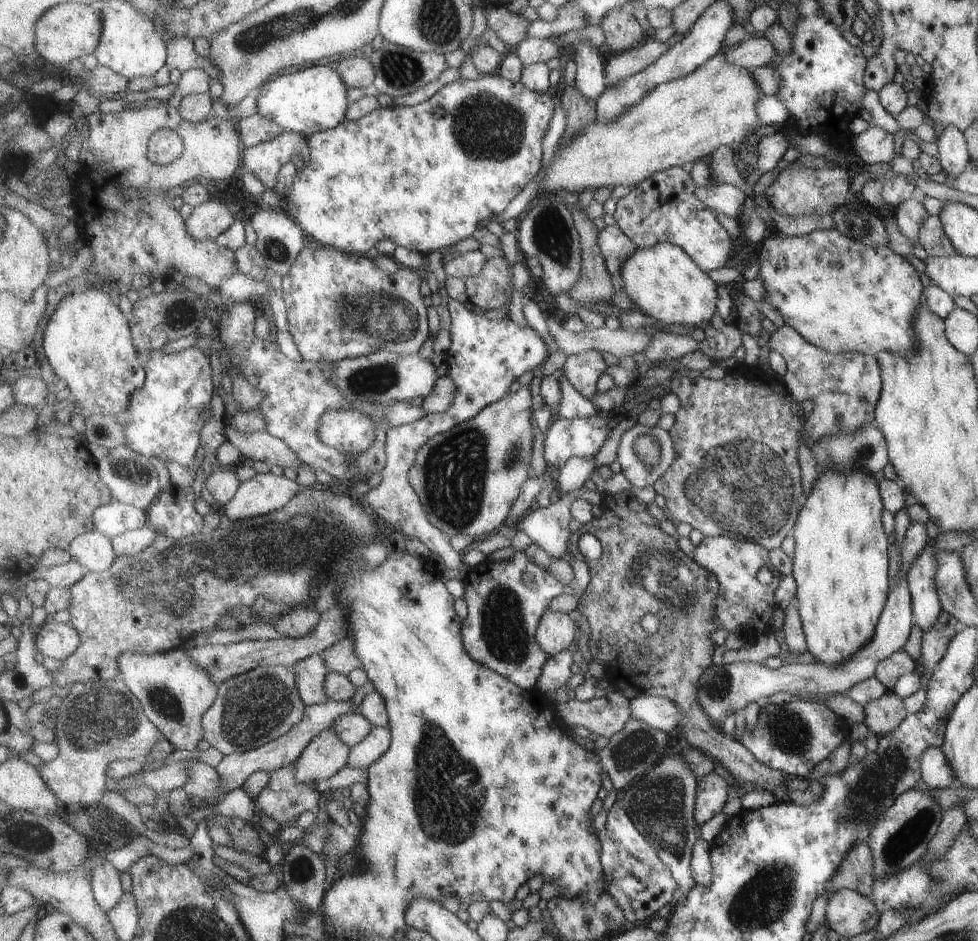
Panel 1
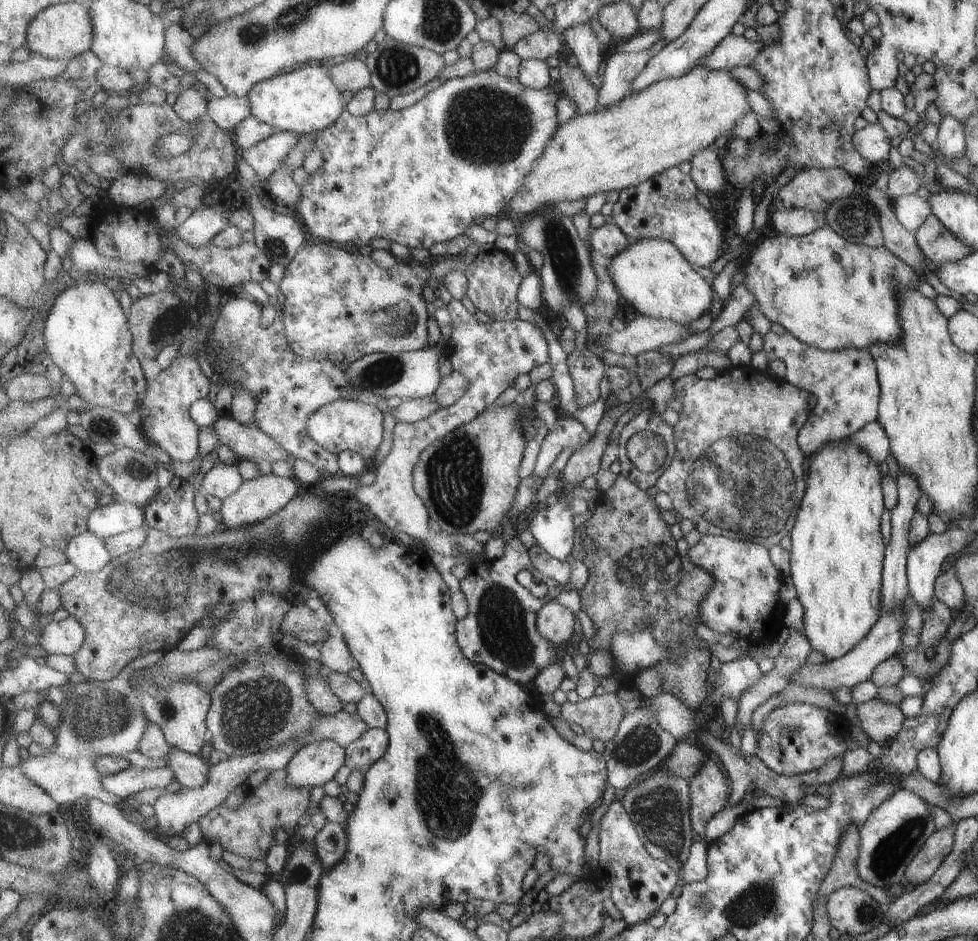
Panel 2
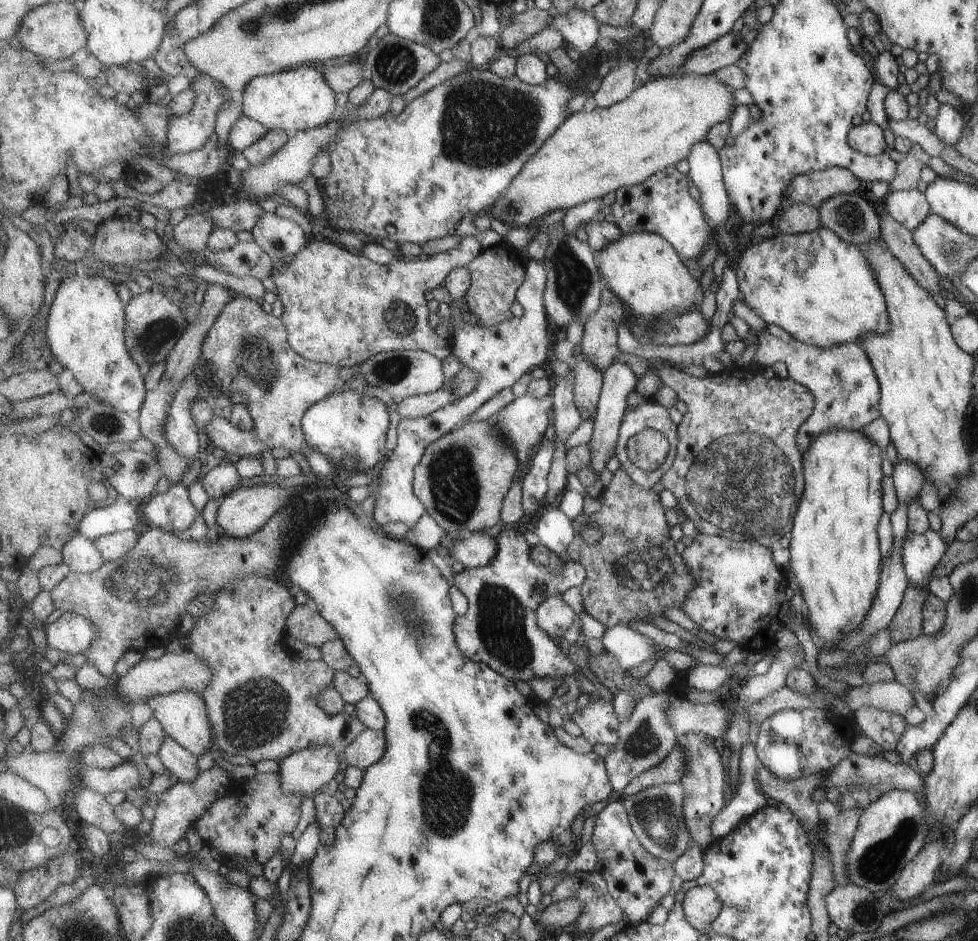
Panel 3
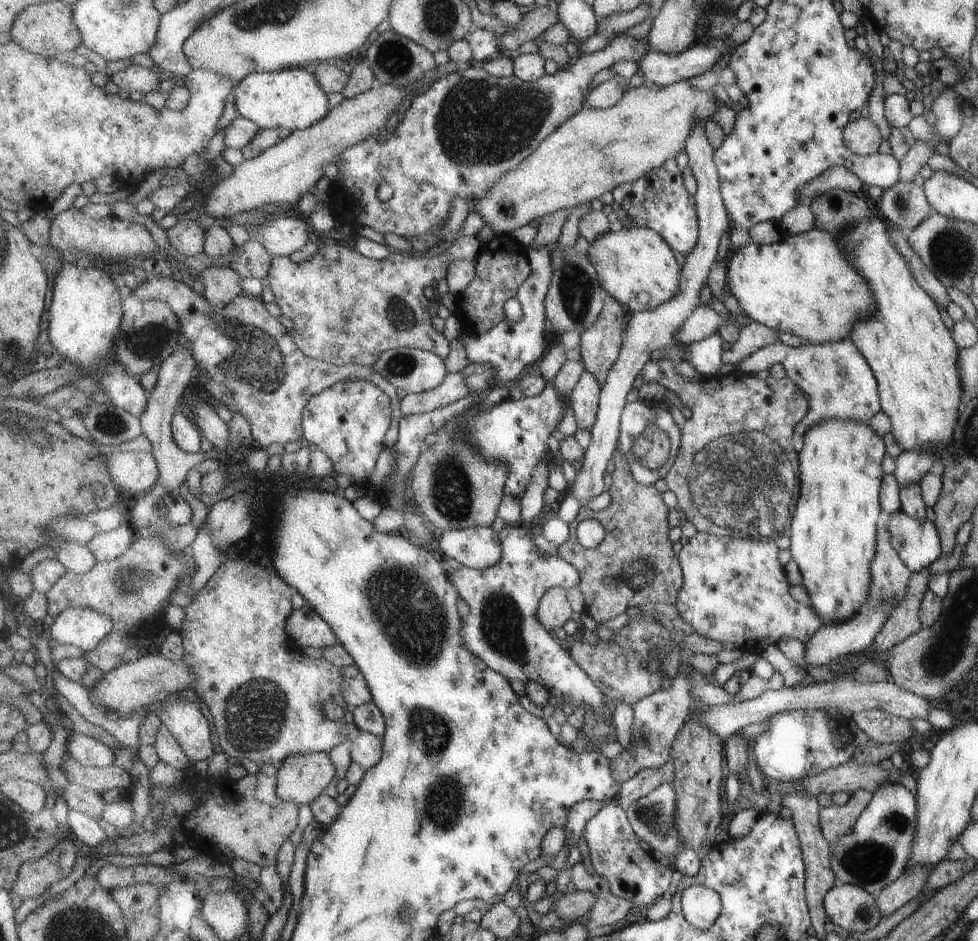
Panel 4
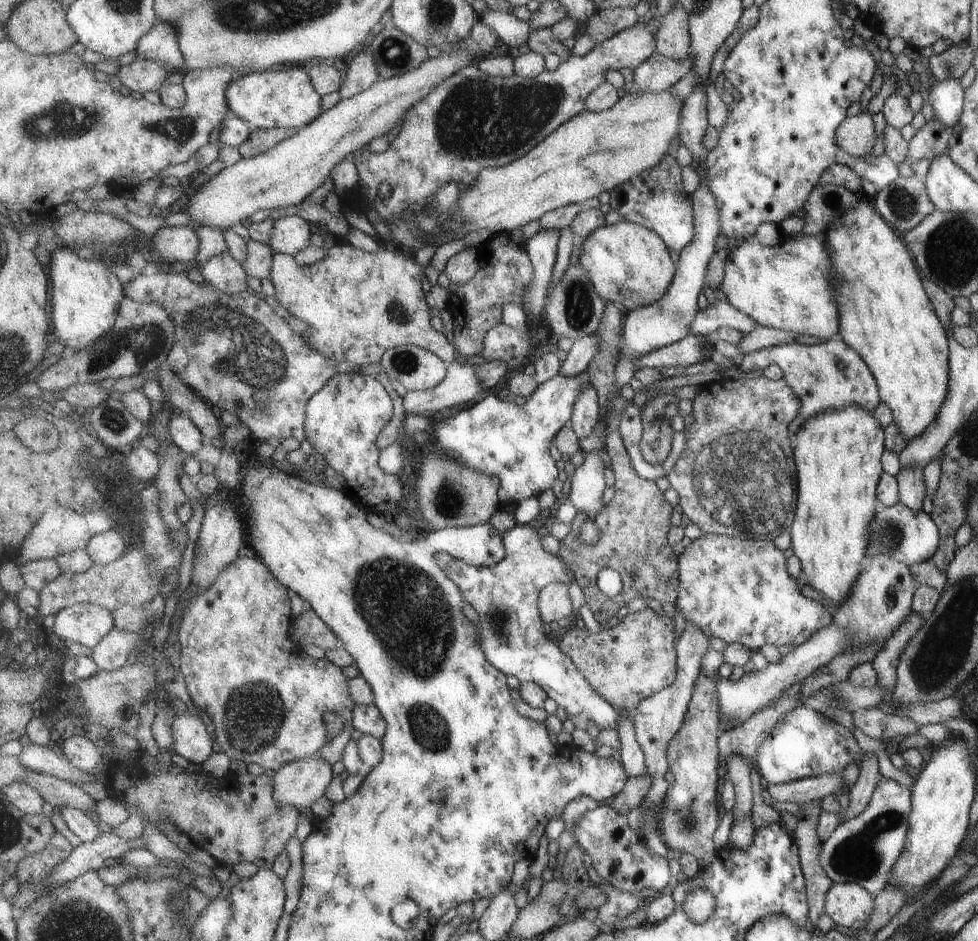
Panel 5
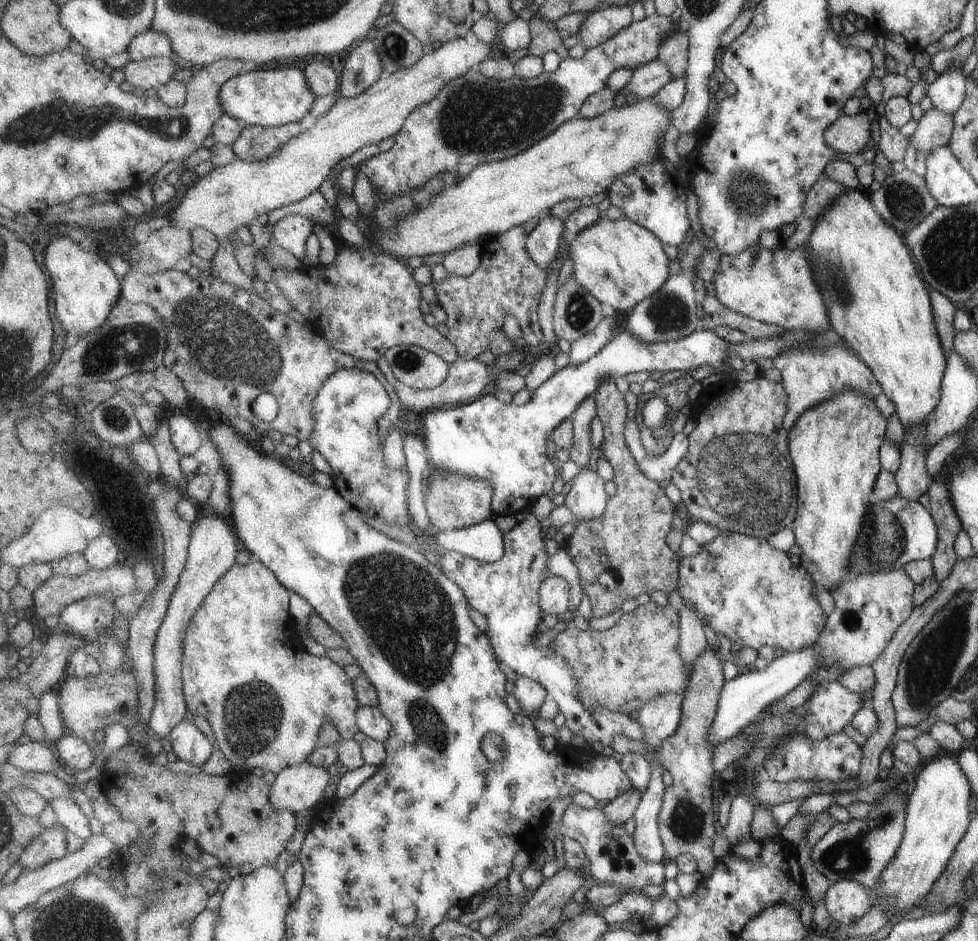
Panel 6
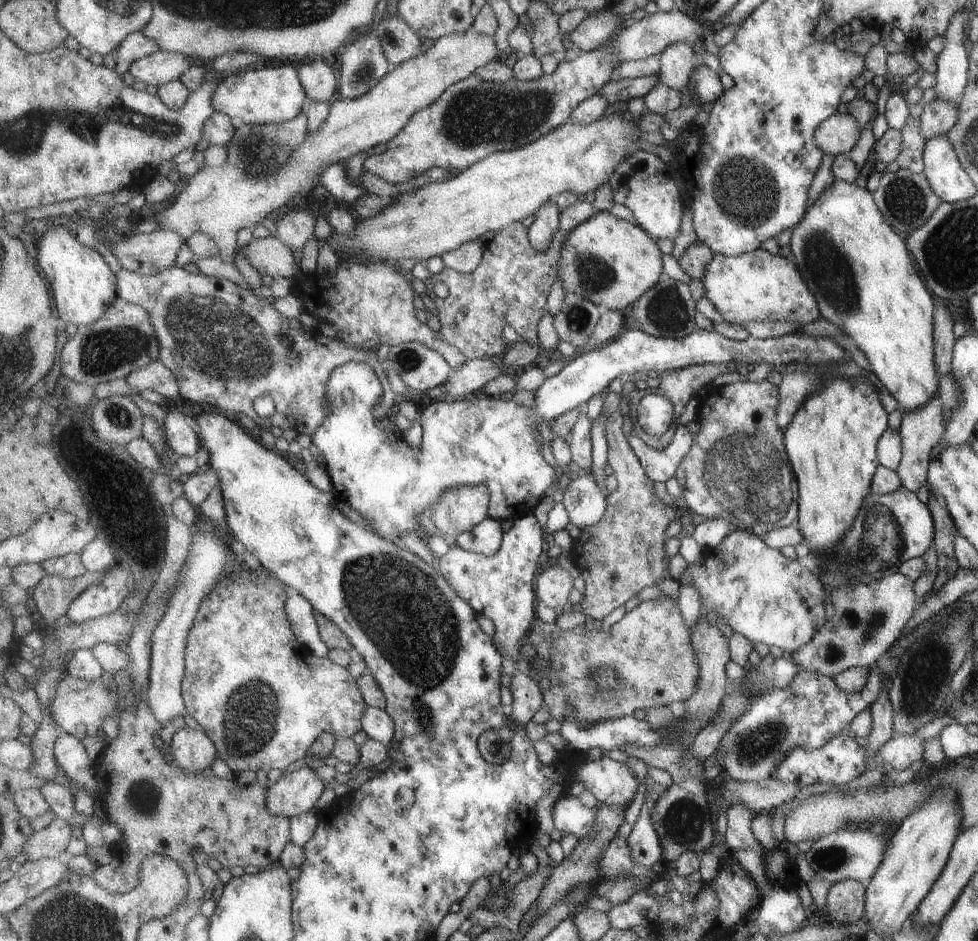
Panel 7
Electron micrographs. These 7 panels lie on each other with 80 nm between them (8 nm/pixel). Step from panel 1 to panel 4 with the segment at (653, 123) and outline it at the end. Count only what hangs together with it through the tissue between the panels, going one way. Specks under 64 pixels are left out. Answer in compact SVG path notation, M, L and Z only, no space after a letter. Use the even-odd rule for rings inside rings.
M682 80L676 82L675 84L660 87L654 84L641 84L639 87L634 89L629 89L623 95L623 98L615 105L613 108L608 109L581 109L576 115L573 115L571 119L567 120L565 124L561 125L555 132L552 132L544 143L533 152L531 156L523 160L517 168L510 170L502 179L499 179L491 188L490 191L485 193L484 197L481 197L477 202L473 202L472 205L474 211L481 216L483 222L491 226L491 229L495 235L510 234L513 230L517 230L520 226L525 226L525 224L530 224L536 220L542 219L546 214L551 214L563 209L571 209L583 204L588 204L591 200L595 198L600 199L605 192L613 191L620 184L630 183L636 181L641 176L645 176L648 172L654 171L661 165L664 165L669 159L675 158L679 152L685 152L688 143L688 138L690 137L693 123L697 121L706 122L709 120L715 106L713 106L713 101L717 101L711 89L704 91L697 90L693 88L690 80Z

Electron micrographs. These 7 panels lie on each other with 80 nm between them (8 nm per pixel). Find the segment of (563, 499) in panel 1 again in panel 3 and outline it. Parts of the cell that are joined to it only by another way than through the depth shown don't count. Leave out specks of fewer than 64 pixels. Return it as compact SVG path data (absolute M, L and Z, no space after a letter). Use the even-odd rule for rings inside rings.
M557 506L543 510L543 516L539 519L535 533L541 544L564 557L577 536L574 520Z

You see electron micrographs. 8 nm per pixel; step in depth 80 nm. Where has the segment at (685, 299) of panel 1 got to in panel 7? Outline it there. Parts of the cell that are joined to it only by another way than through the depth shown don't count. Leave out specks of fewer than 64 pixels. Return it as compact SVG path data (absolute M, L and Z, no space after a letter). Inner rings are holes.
M596 211L591 219L564 236L556 267L566 293L584 296L608 309L624 311L634 306L644 292L657 289L663 272L663 256L656 238L643 227L617 218L609 211Z

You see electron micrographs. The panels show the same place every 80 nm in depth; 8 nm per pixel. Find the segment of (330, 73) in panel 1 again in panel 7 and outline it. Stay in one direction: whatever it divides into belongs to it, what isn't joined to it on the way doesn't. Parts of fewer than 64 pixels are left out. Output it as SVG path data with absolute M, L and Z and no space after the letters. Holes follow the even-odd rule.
M259 65L254 70L242 71L227 75L216 88L212 98L213 108L216 112L225 113L239 123L282 123L294 119L309 104L308 94L305 92L304 84L301 82L298 69L293 66L271 66Z

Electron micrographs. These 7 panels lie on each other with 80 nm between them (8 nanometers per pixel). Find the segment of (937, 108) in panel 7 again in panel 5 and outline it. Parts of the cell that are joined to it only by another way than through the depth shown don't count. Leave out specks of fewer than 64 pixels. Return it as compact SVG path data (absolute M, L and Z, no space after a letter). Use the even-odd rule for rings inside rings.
M935 117L925 121L908 141L908 151L904 163L908 166L919 159L935 158L948 150L948 140L951 138L950 128L941 124Z

